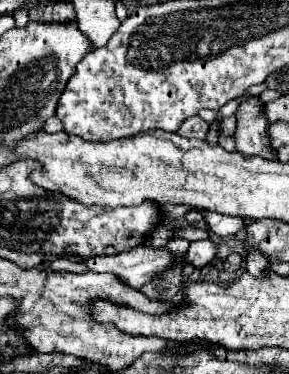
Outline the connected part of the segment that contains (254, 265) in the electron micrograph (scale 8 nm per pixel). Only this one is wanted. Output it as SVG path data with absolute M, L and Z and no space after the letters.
M247 250L245 260L247 260L247 272L253 276L259 276L263 270L269 268L267 258L259 250Z

